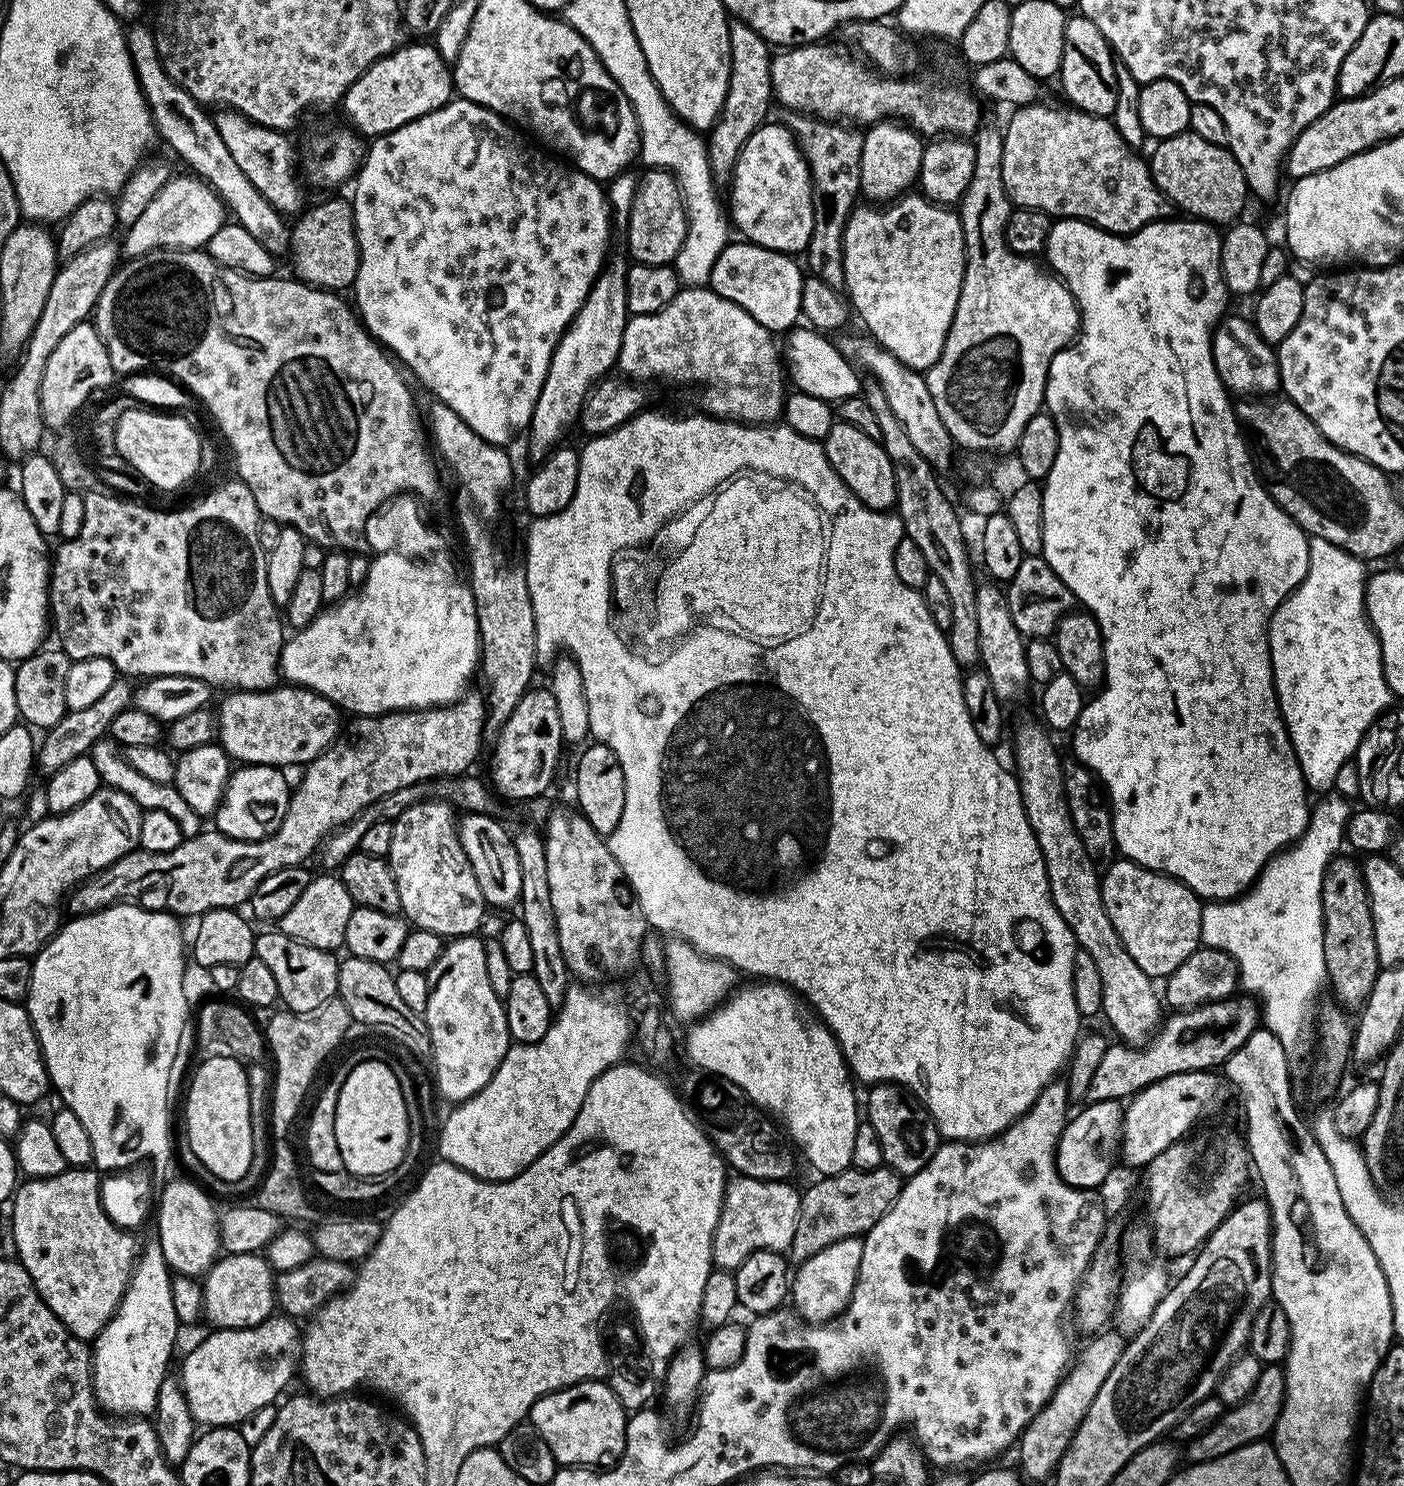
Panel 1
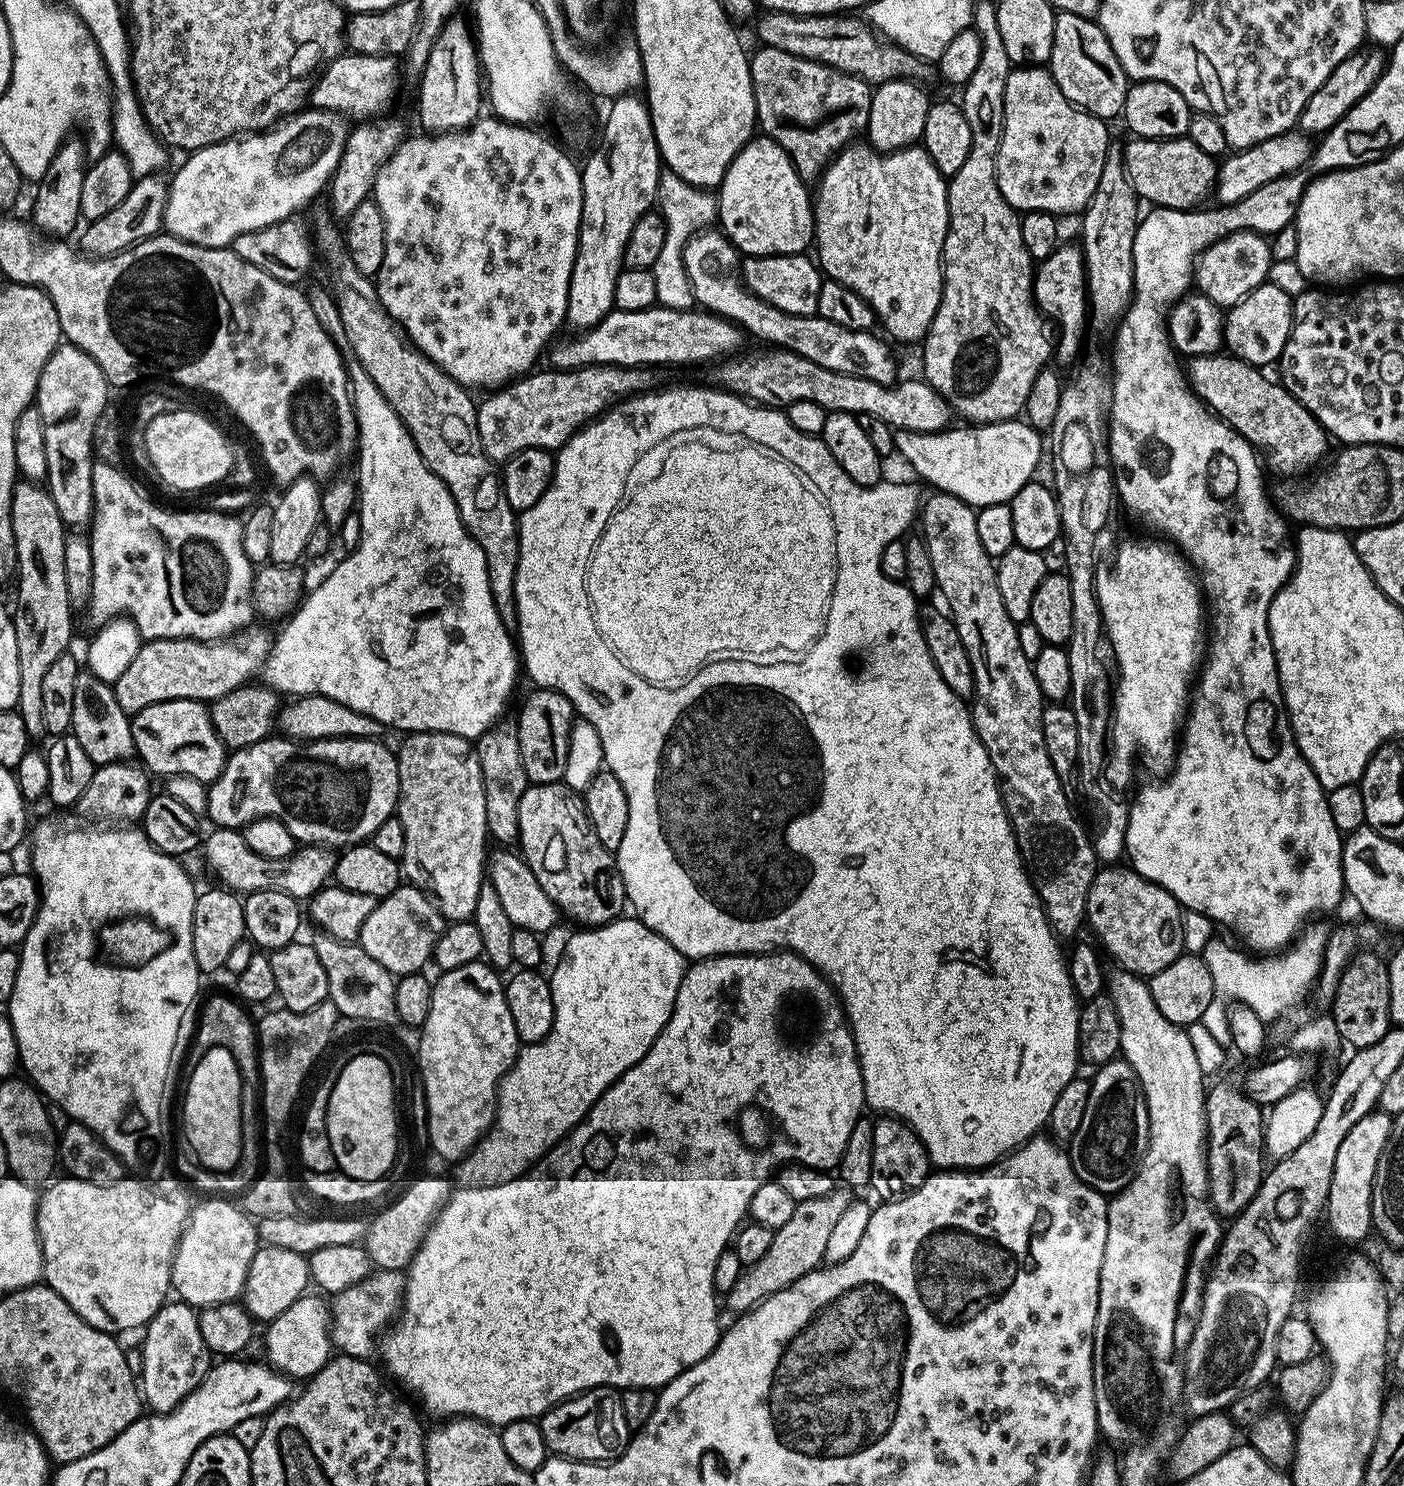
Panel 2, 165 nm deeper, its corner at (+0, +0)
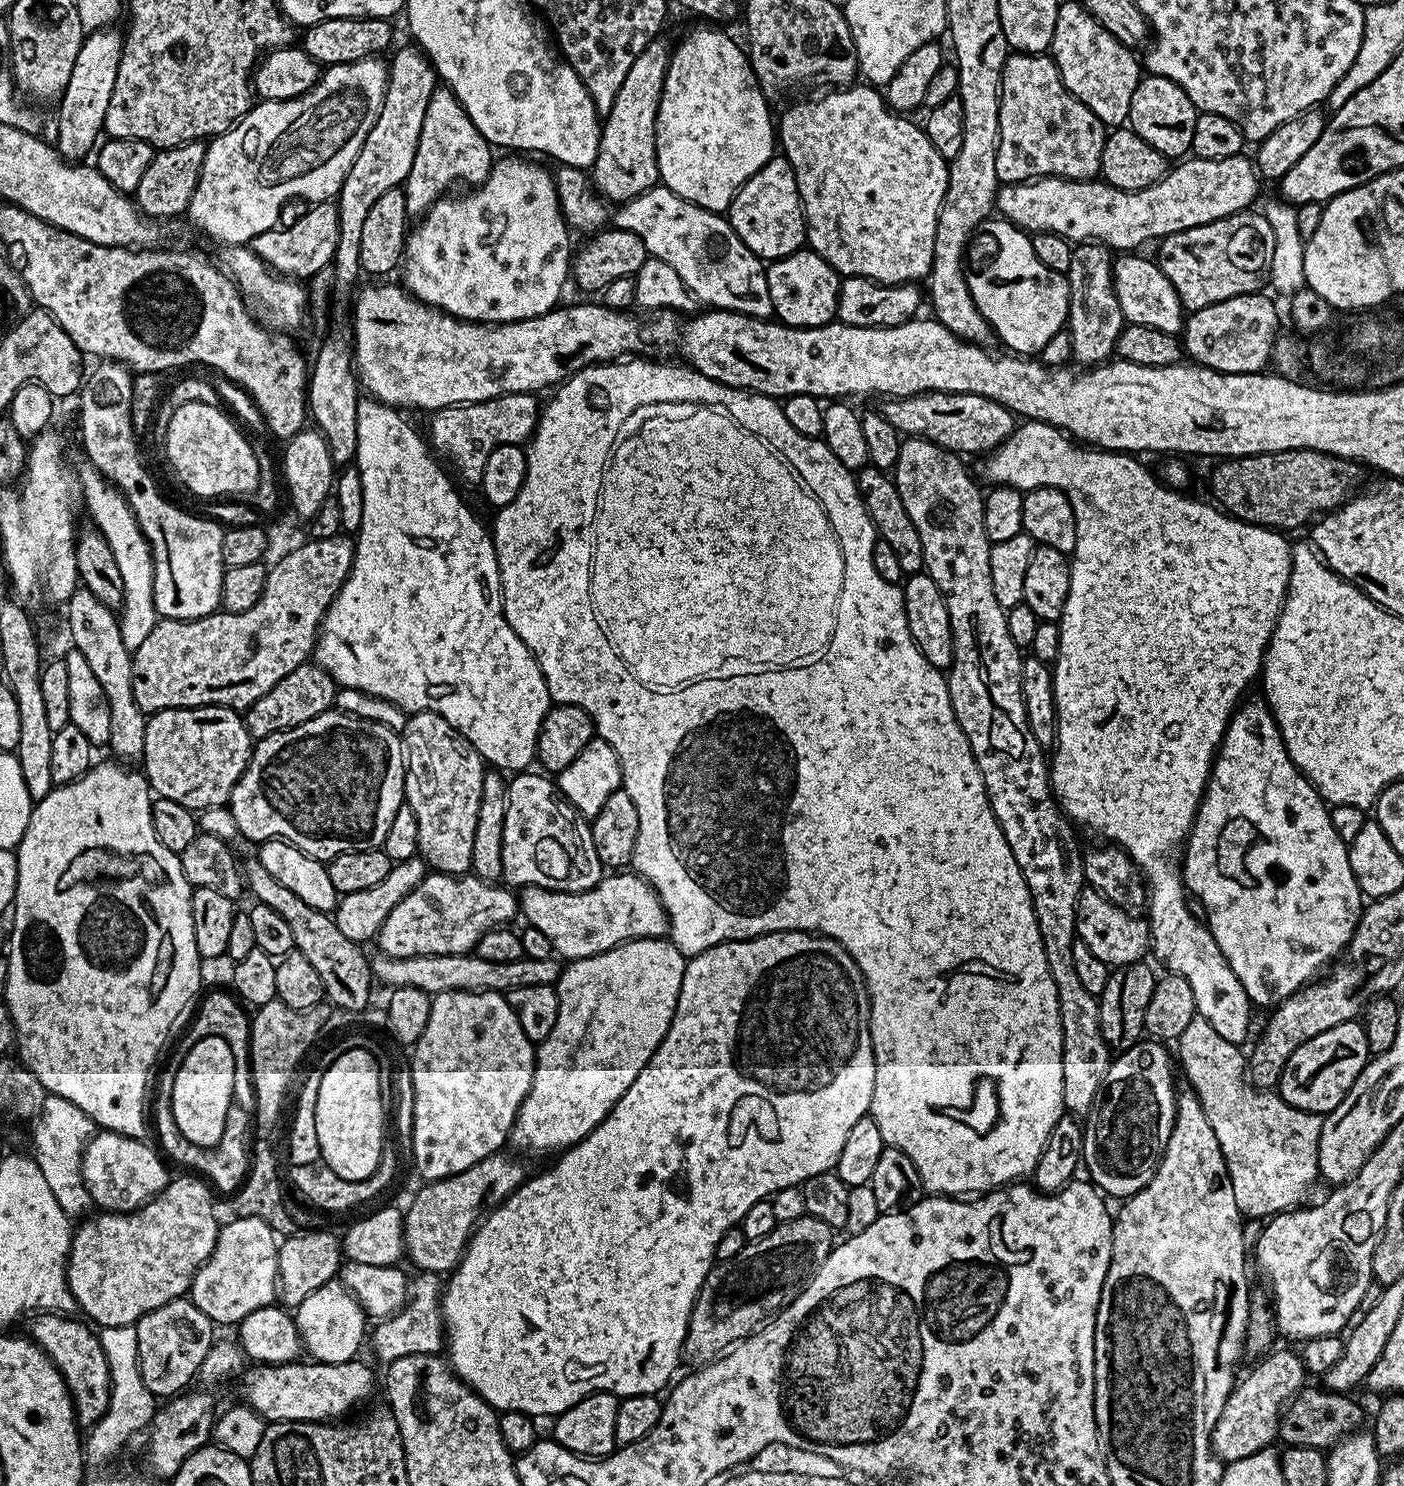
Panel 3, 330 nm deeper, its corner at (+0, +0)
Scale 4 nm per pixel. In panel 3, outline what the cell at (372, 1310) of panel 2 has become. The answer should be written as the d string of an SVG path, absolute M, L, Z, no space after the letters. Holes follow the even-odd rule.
M421 1271L419 1275L417 1275L418 1278L416 1280L413 1279L410 1284L410 1299L407 1304L404 1305L403 1308L400 1308L394 1313L393 1316L388 1316L385 1318L385 1320L379 1321L375 1326L376 1329L371 1329L370 1332L370 1344L372 1340L372 1348L374 1351L376 1351L376 1356L380 1360L384 1360L383 1362L391 1362L393 1360L397 1360L398 1358L406 1358L407 1356L435 1356L437 1353L441 1351L445 1347L446 1344L446 1333L444 1330L444 1313L442 1311L442 1280L437 1273L434 1272L427 1272L427 1271Z

